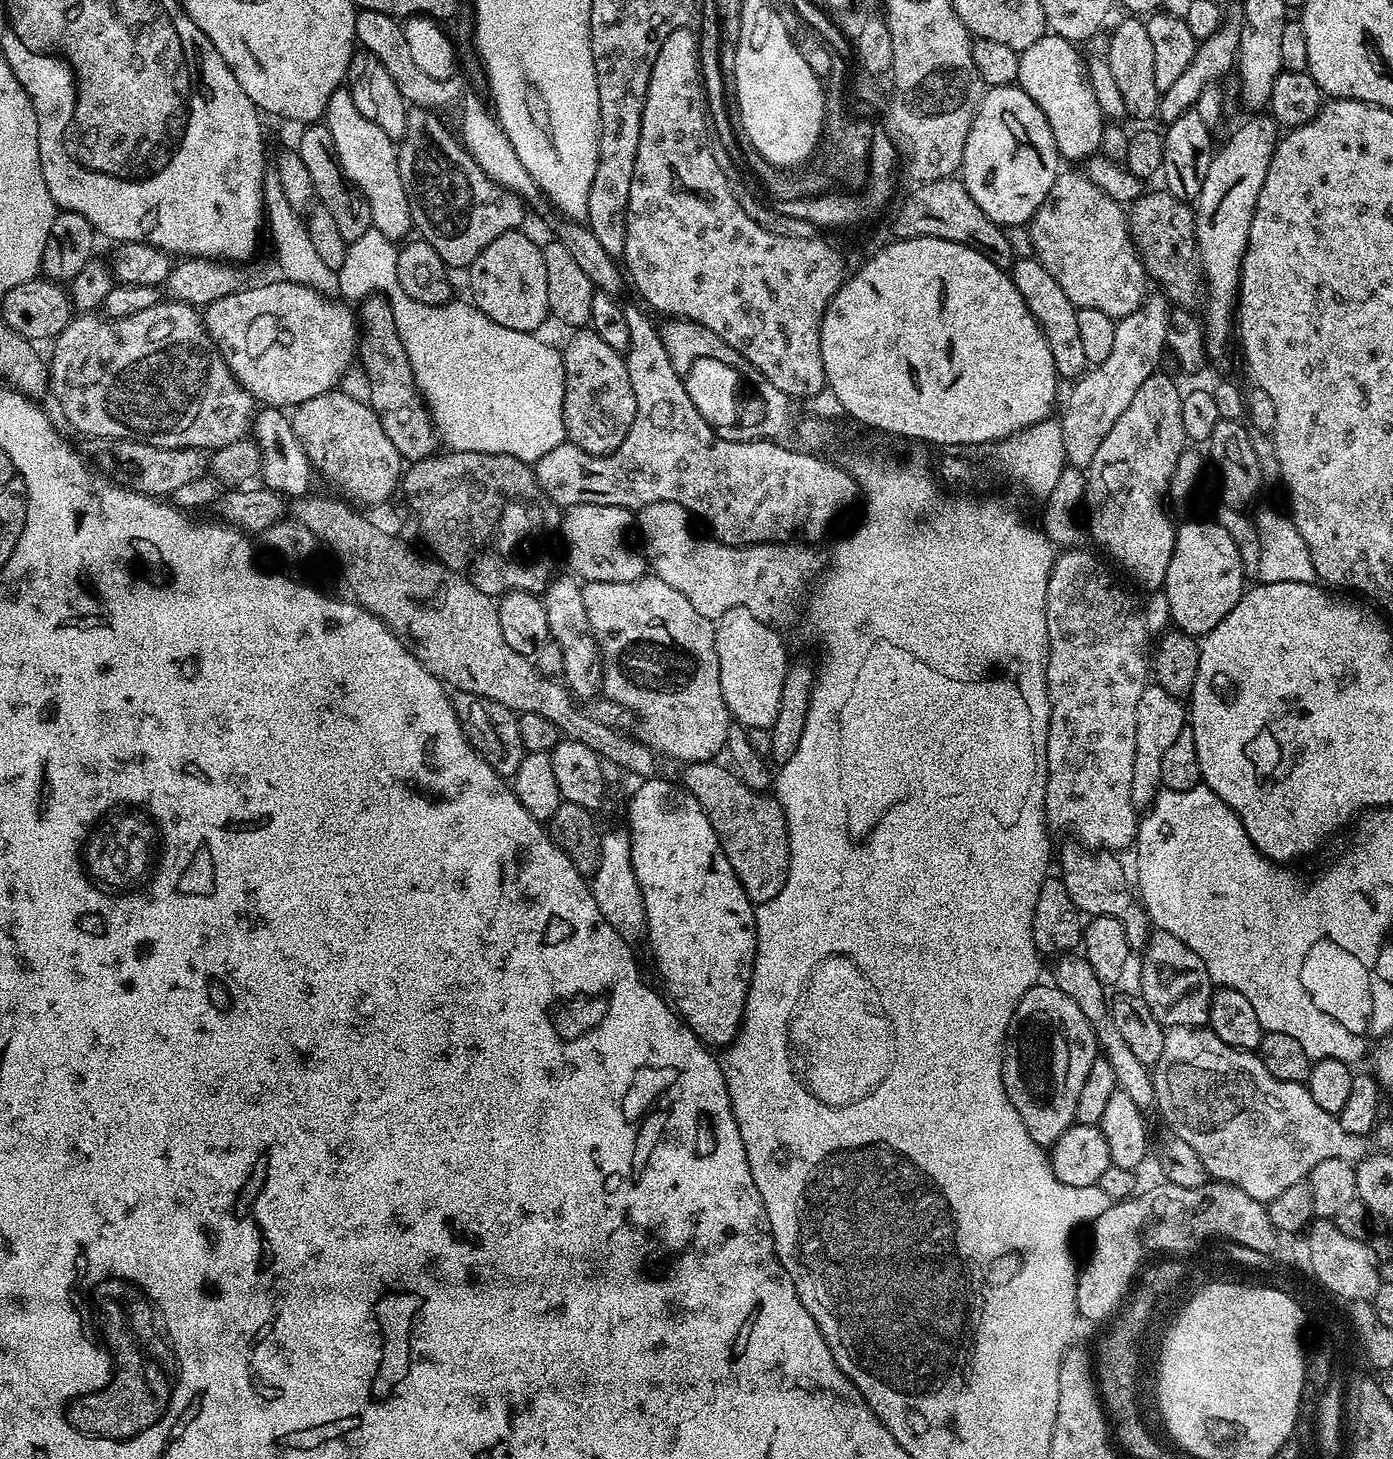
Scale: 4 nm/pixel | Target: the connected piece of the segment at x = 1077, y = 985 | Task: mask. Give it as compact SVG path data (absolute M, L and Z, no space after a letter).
M1064 954L1055 961L1052 968L1051 983L1062 990L1074 1002L1078 1002L1078 1010L1086 1014L1086 1022L1096 1035L1096 1047L1102 1053L1102 1058L1110 1062L1114 1070L1114 1078L1119 1091L1126 1093L1134 1101L1134 1106L1138 1106L1140 1111L1148 1114L1156 1108L1156 1095L1154 1094L1154 1082L1149 1065L1138 1062L1138 1057L1130 1051L1130 1045L1122 1039L1122 1034L1118 1034L1118 1026L1114 1026L1114 1018L1110 1011L1110 996L1106 991L1106 985L1098 982L1098 977L1094 975L1094 970L1090 970L1090 962L1086 962L1083 955Z

